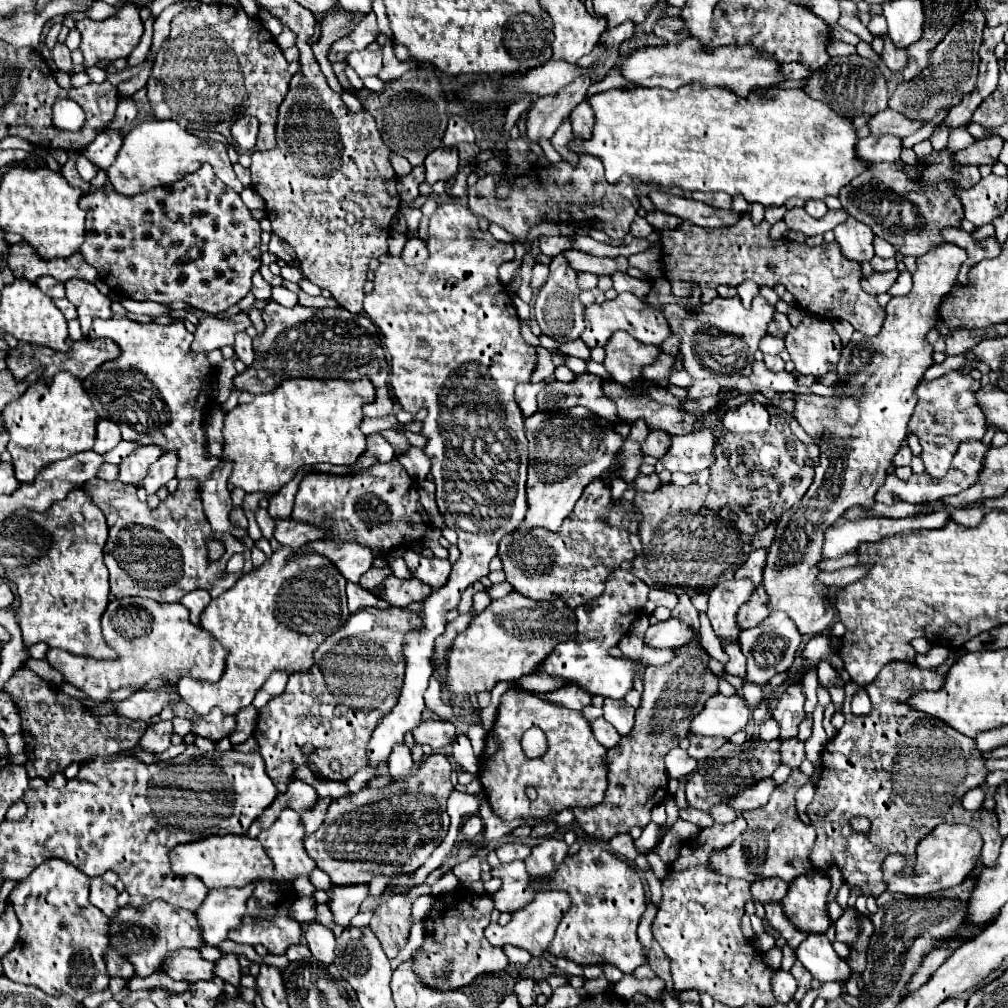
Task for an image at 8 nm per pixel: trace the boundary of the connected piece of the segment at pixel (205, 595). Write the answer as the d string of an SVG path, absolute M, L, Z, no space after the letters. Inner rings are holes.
M205 590L189 592L189 594L181 600L181 604L191 610L191 612L189 612L189 620L193 620L195 624L199 622L199 616L201 616L203 608L205 608L209 602L211 602L211 596L209 596L209 592L205 592Z

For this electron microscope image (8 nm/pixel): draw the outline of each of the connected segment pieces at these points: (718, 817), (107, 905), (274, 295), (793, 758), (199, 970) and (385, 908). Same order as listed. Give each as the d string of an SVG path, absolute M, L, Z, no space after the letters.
M719 804L710 810L715 823L727 824L737 818L736 811L726 804Z
M101 876L91 878L91 894L89 894L89 900L93 902L93 906L97 906L99 910L103 910L103 914L109 916L109 918L113 918L115 912L119 910L117 896L119 896L119 892L115 890L115 886L107 884Z
M273 288L273 292L271 292L271 300L277 302L277 304L281 304L281 306L291 308L291 306L297 304L297 294L289 292L287 288Z
M793 736L793 738L781 738L781 762L791 766L791 768L797 768L801 764L801 760L805 758L805 744Z
M183 948L165 962L163 970L173 980L197 982L197 980L209 980L215 976L215 962L203 960L197 948Z
M395 892L381 908L373 912L369 928L379 938L389 960L393 960L397 952L407 944L413 924L411 906L413 902L405 892Z

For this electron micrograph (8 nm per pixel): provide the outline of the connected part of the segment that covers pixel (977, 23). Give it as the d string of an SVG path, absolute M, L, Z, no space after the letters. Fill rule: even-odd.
M979 10L967 12L961 18L961 22L957 22L949 30L949 34L943 38L943 42L935 50L929 52L929 66L925 68L925 72L921 76L913 78L911 82L897 84L895 92L889 98L889 108L905 114L907 118L913 118L913 120L919 118L925 126L925 124L933 122L933 118L937 116L937 110L951 110L953 106L957 106L963 98L963 82L971 78L965 86L967 86L967 90L975 88L975 82L977 82L975 68L981 62L979 46L981 46L983 28L985 28L983 14L979 14Z

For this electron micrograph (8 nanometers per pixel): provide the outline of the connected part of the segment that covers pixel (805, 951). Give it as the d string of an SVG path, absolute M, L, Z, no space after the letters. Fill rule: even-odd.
M807 934L807 938L795 950L797 960L819 982L845 982L849 978L849 966L841 960L825 934Z

